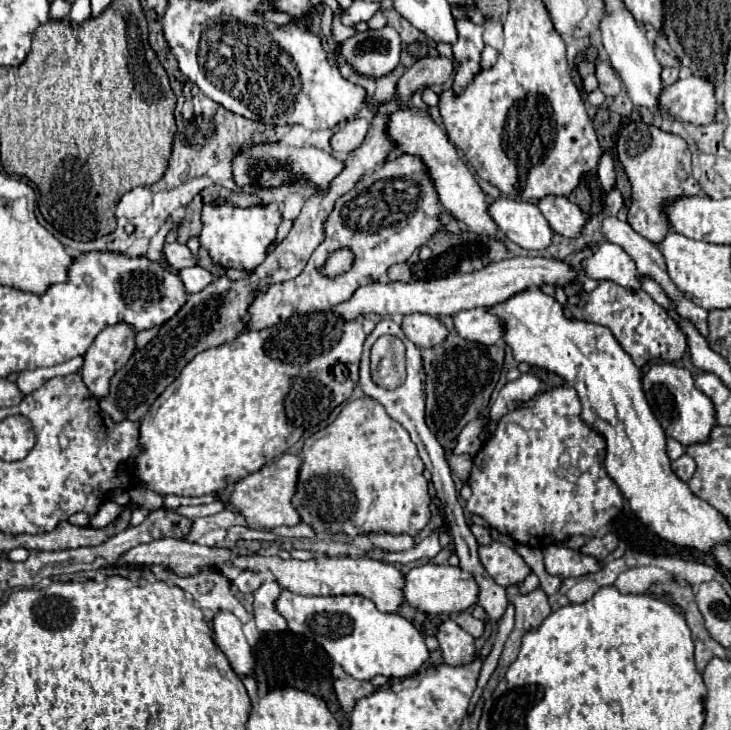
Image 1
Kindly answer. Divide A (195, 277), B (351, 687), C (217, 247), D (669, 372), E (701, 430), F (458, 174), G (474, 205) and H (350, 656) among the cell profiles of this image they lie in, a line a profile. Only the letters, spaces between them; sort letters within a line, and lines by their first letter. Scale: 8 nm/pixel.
A
B
C
D E
F G
H

